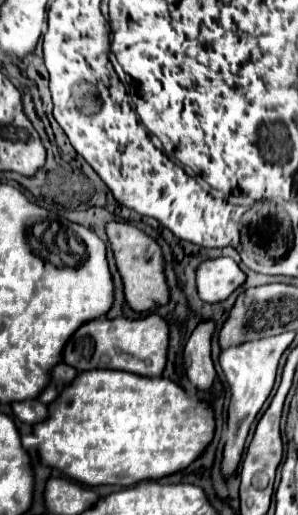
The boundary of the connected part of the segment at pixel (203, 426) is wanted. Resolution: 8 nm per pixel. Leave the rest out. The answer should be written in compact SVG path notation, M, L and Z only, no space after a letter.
M84 371L62 395L48 405L50 417L34 425L34 435L40 439L40 459L66 473L68 477L96 485L136 485L148 479L162 479L192 465L210 445L216 429L210 403L200 401L180 385L164 377L142 377L126 371Z

